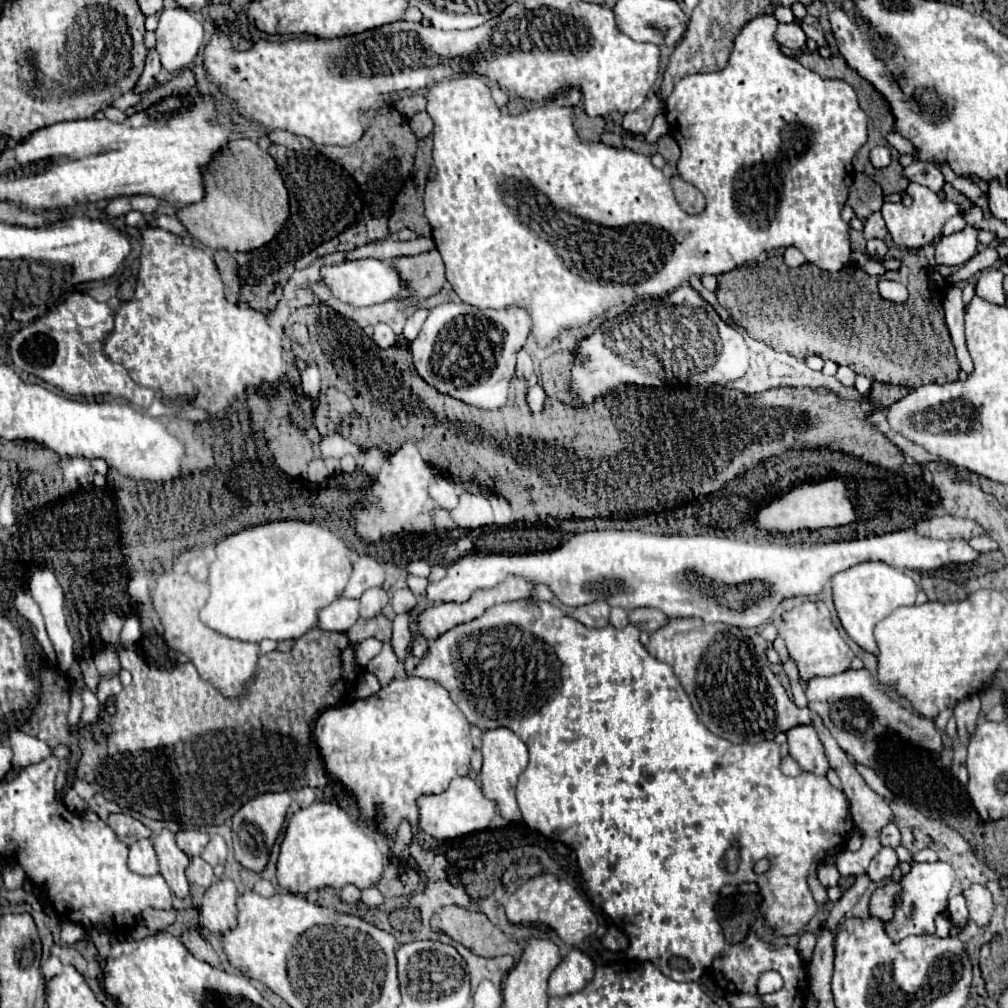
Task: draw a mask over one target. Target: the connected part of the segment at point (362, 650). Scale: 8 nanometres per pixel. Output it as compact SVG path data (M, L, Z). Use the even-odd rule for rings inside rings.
M367 638L367 640L363 640L361 644L359 644L359 648L357 648L357 662L361 664L361 666L365 666L371 658L375 658L377 654L381 652L381 642L377 640L377 638Z

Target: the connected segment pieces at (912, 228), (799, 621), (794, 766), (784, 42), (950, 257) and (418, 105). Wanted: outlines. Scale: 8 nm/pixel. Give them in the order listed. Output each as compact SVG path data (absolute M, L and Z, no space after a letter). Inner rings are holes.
M909 184L907 194L913 200L911 206L903 206L903 204L883 204L883 208L881 208L881 214L885 218L887 230L889 230L891 238L893 238L893 242L897 246L901 246L901 248L923 248L923 246L931 244L937 236L941 236L941 230L943 230L945 220L949 220L951 216L961 214L961 208L955 202L951 202L951 200L941 202L937 198L937 194L931 192L925 186Z
M781 614L773 618L779 636L785 640L789 656L797 662L803 682L815 676L833 676L851 668L853 652L841 634L835 630L831 614Z
M785 756L785 758L781 760L781 772L783 772L785 776L797 776L797 774L801 772L801 768L799 768L799 764L797 764L791 756Z
M791 22L791 24L779 24L779 26L777 26L777 30L775 30L775 40L777 40L781 46L797 52L797 50L801 50L801 48L805 46L807 36L805 36L805 32L801 30L799 22Z
M965 226L961 232L939 238L935 246L935 260L945 266L963 266L977 254L977 244L977 230L973 226Z
M411 94L411 96L403 96L399 100L393 102L395 110L399 114L403 114L405 118L413 118L417 112L423 112L427 106L427 98L423 94Z

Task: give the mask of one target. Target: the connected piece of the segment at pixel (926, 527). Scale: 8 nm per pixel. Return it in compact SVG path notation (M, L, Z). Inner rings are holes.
M933 516L933 518L921 520L915 526L915 530L923 532L923 536L935 536L939 540L953 540L953 538L971 540L987 534L987 530L977 520L955 518L955 516Z

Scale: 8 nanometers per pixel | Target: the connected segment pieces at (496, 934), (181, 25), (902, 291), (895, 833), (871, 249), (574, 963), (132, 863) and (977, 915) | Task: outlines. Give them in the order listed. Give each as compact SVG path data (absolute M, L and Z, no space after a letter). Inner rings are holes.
M445 906L433 915L431 928L435 932L443 932L447 936L451 936L455 942L463 944L473 954L483 956L483 958L495 958L495 956L509 954L509 956L515 956L515 960L519 960L523 954L523 948L515 940L507 938L507 934L503 930L499 930L483 912L471 912L471 910L465 910L459 906Z
M185 8L163 10L155 36L161 64L173 74L191 66L205 46L203 22Z
M881 280L879 282L879 294L885 300L891 300L891 302L907 300L907 288L901 282L895 282L895 280Z
M887 824L887 828L883 828L881 844L889 846L889 848L897 848L901 844L901 832L899 832L899 828L895 824Z
M873 238L873 240L867 240L867 254L881 260L885 254L887 254L887 244L879 238Z
M571 950L549 978L549 996L567 996L583 990L585 984L591 982L593 968L595 966L589 956L579 950Z
M137 840L129 846L129 868L141 876L155 876L159 874L157 854L149 840Z
M976 884L964 889L963 895L967 900L967 910L969 910L971 922L977 926L985 926L991 920L991 912L993 912L991 892L985 886Z

